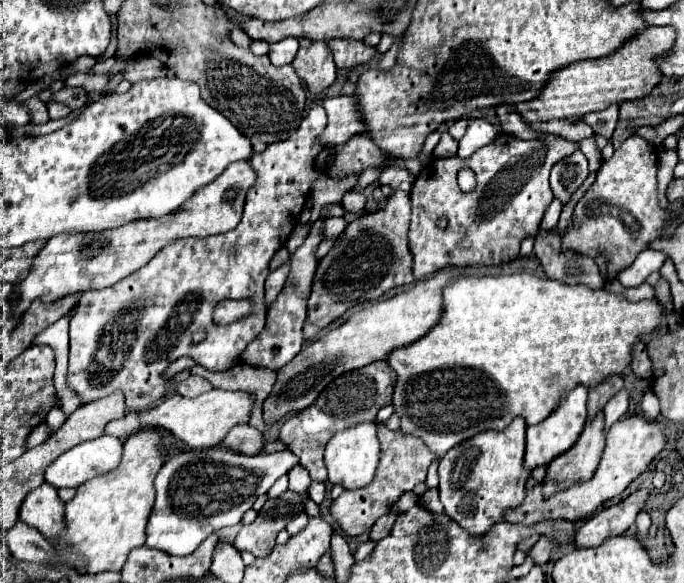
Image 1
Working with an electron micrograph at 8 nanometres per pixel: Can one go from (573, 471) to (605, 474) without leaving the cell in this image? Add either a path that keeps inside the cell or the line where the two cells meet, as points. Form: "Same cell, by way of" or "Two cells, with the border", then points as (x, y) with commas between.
Two cells, with the border (546, 500), (553, 497), (556, 493), (569, 489), (572, 485), (585, 483), (594, 477), (604, 452), (606, 435)

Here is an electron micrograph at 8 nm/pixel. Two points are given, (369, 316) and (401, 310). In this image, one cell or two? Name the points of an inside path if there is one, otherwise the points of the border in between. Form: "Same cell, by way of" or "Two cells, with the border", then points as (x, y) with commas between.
Same cell, by way of (385, 314)

